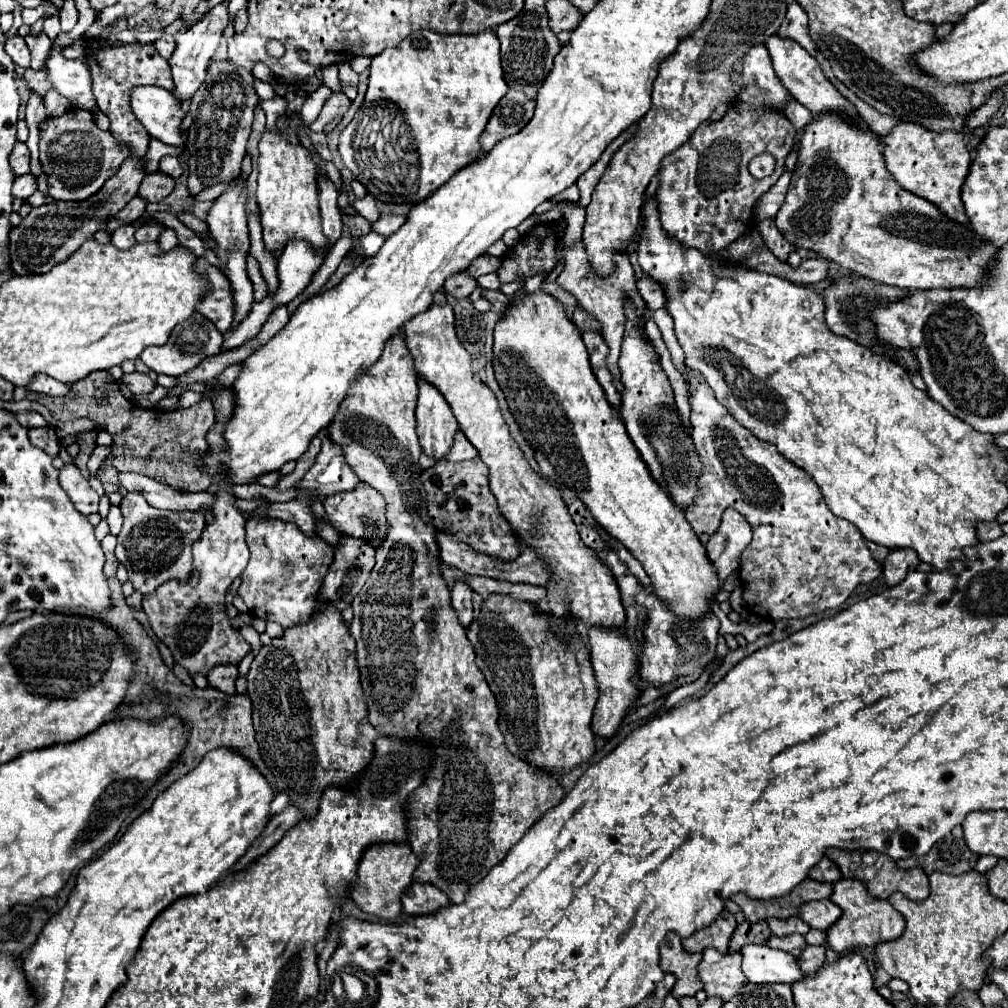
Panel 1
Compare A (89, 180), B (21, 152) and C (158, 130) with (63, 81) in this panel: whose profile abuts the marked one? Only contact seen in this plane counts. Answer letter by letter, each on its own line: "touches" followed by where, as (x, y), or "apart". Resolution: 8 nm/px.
A: touches (83, 109)
B: apart
C: apart

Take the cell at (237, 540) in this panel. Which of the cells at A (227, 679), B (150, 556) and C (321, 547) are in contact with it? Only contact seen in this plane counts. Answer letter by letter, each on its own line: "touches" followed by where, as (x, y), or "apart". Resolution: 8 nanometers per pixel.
A: touches (221, 663)
B: touches (193, 566)
C: touches (247, 546)

